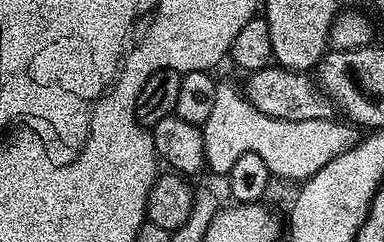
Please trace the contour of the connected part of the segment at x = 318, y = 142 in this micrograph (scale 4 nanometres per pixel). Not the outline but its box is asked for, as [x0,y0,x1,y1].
[203,92,360,180]

